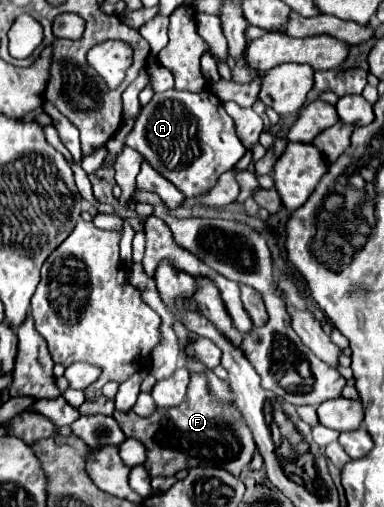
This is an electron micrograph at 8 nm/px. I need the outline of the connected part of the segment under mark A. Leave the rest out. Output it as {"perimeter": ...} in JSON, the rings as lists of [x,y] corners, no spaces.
{"perimeter":[[[168,89],[166,93],[156,93],[140,111],[138,123],[128,133],[126,143],[186,197],[206,195],[218,177],[230,171],[246,153],[246,147],[236,137],[232,117],[212,91],[184,93]]]}

